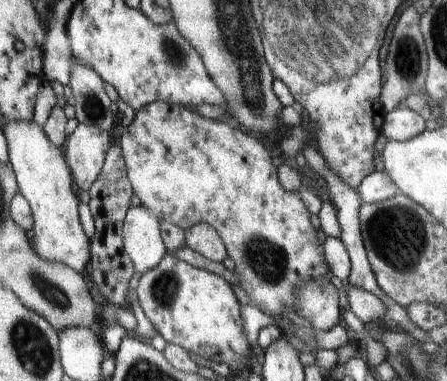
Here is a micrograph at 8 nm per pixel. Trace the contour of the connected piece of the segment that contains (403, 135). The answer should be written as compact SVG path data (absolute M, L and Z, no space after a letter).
M396 108L386 113L382 122L382 133L389 140L408 141L426 131L426 121L408 108Z

